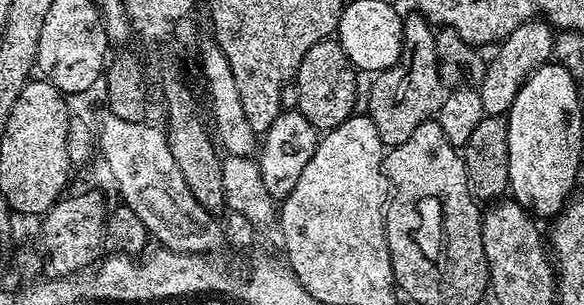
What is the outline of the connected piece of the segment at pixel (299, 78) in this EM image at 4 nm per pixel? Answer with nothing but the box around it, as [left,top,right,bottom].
[294,39,357,131]

